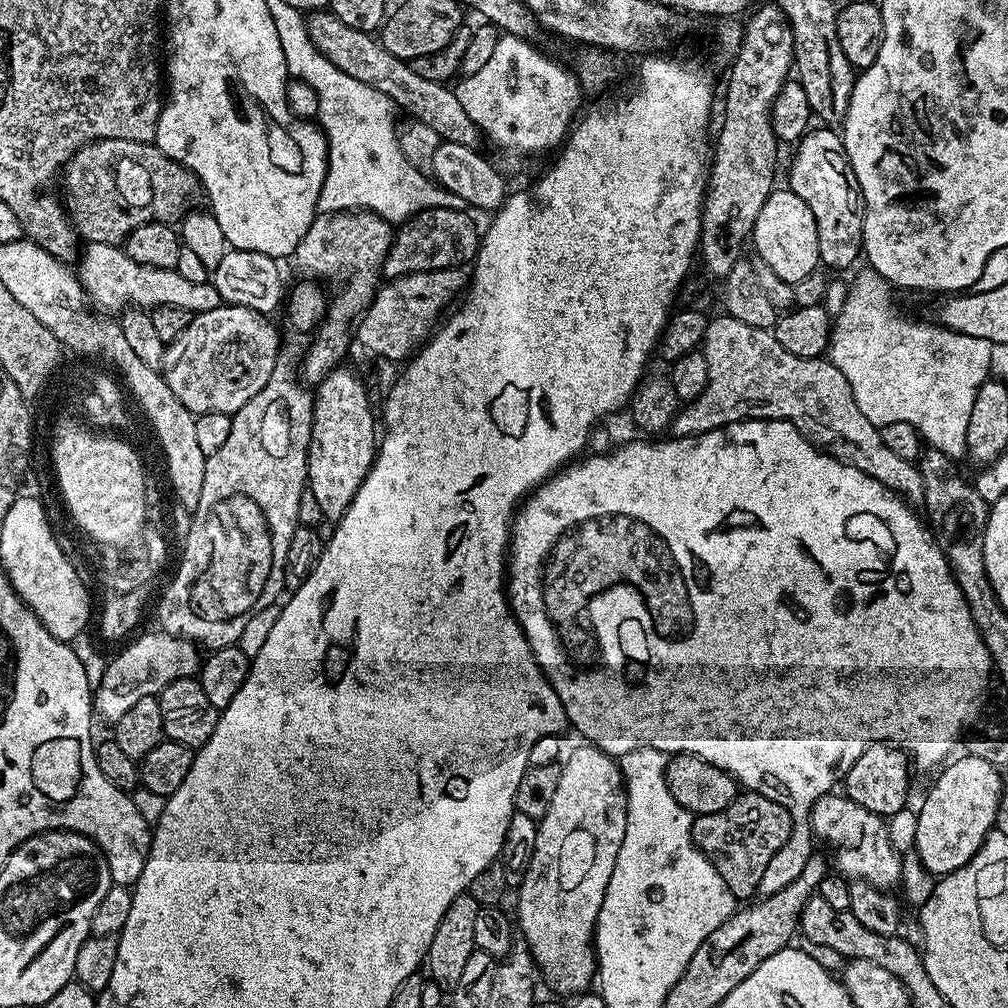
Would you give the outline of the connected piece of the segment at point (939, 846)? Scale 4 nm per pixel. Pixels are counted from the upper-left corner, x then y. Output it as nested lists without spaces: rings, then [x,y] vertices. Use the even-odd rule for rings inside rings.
[[[957,755],[939,769],[938,775],[940,777],[933,782],[932,789],[920,804],[914,844],[922,866],[937,878],[966,866],[966,862],[974,858],[989,832],[995,829],[1000,794],[1006,788],[1006,784],[1000,781],[1001,770],[978,757]]]

